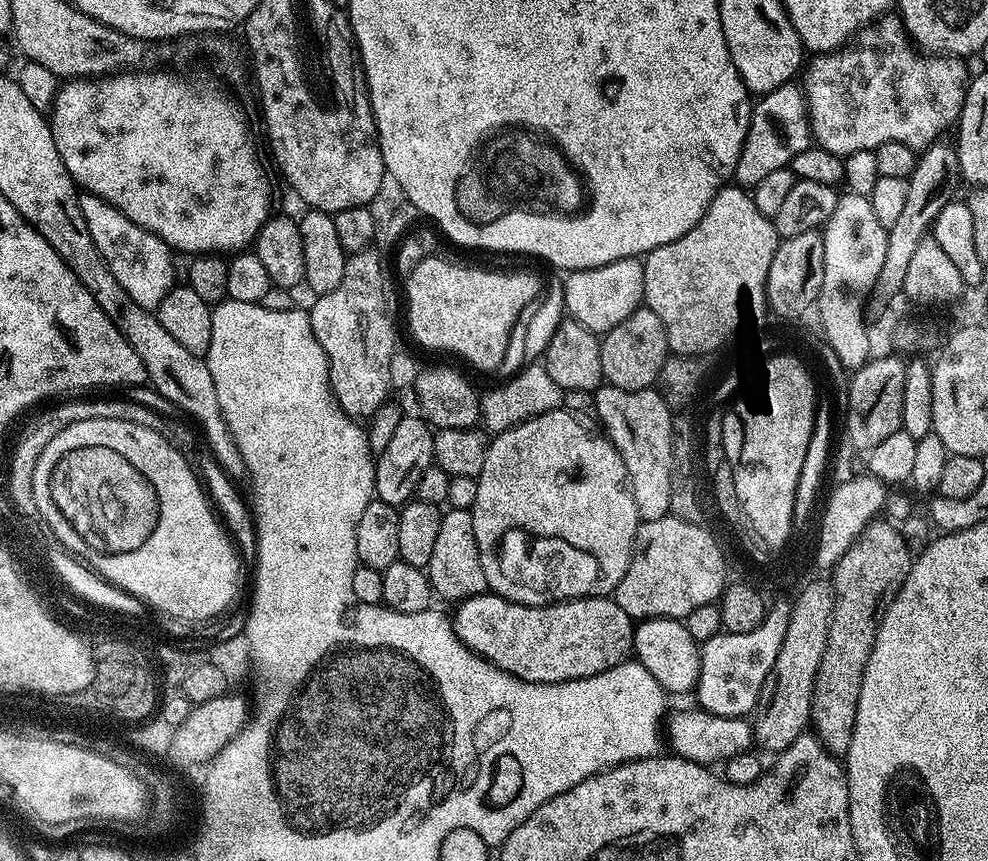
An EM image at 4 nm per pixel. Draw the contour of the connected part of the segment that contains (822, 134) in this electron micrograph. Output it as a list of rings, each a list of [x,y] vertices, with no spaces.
[[[896,14],[885,15],[875,26],[865,28],[859,40],[860,44],[853,43],[829,54],[816,54],[807,61],[802,87],[808,102],[814,140],[819,147],[841,158],[858,150],[874,150],[886,142],[902,142],[923,150],[935,143],[938,134],[951,123],[959,121],[970,79],[970,71],[963,59],[947,54],[921,58],[913,50],[914,46],[904,30],[904,21]]]

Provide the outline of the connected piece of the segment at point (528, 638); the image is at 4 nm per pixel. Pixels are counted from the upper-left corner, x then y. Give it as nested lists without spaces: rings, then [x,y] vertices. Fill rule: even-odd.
[[[495,594],[471,596],[455,605],[456,616],[451,617],[453,628],[461,644],[476,652],[495,668],[516,676],[519,680],[535,684],[553,684],[578,678],[590,678],[625,663],[632,652],[634,621],[608,596],[582,596],[578,600],[562,600],[554,604],[533,606],[515,604]]]

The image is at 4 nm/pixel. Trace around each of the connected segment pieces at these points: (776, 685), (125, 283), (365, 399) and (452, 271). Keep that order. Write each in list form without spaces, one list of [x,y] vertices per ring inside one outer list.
[[[808,582],[804,584],[796,600],[791,603],[792,614],[782,650],[772,667],[772,674],[764,684],[766,703],[759,713],[760,721],[755,721],[754,734],[758,744],[771,754],[785,752],[809,727],[812,718],[812,695],[822,654],[826,654],[828,627],[832,621],[832,611],[836,605],[836,590],[828,582]]]
[[[88,194],[83,197],[86,226],[90,226],[90,238],[94,238],[94,246],[106,258],[110,266],[110,274],[118,278],[118,283],[134,302],[144,308],[157,309],[166,298],[166,294],[177,283],[176,268],[172,265],[173,253],[163,240],[142,226],[130,222],[126,214],[122,214],[112,204],[106,204],[102,198]]]
[[[369,250],[367,252],[354,252],[348,256],[346,262],[346,270],[342,274],[342,282],[338,282],[338,286],[334,286],[334,290],[330,290],[330,294],[325,296],[317,296],[311,302],[310,315],[312,318],[312,333],[314,338],[322,346],[322,350],[328,359],[328,387],[332,389],[332,399],[336,401],[338,407],[344,411],[347,416],[353,418],[370,418],[380,409],[381,406],[389,399],[388,392],[393,391],[392,383],[390,382],[390,358],[398,350],[396,344],[396,328],[392,325],[392,316],[388,313],[388,296],[384,293],[384,268],[380,265],[382,259],[381,253],[376,250]]]
[[[433,255],[419,262],[414,272],[406,277],[408,284],[408,328],[424,348],[437,348],[440,352],[453,352],[469,360],[476,368],[499,369],[514,330],[514,322],[526,310],[526,305],[538,299],[542,292],[540,280],[532,272],[491,272],[488,268],[467,268],[464,264],[451,264]]]

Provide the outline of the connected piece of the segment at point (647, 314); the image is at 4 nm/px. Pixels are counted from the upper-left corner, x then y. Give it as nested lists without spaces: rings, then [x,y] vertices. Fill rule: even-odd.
[[[641,306],[630,314],[623,322],[618,322],[614,330],[603,333],[600,341],[602,354],[602,374],[611,387],[622,390],[642,390],[651,388],[659,381],[660,371],[670,358],[666,326],[662,326],[662,318],[654,314],[646,306]]]

